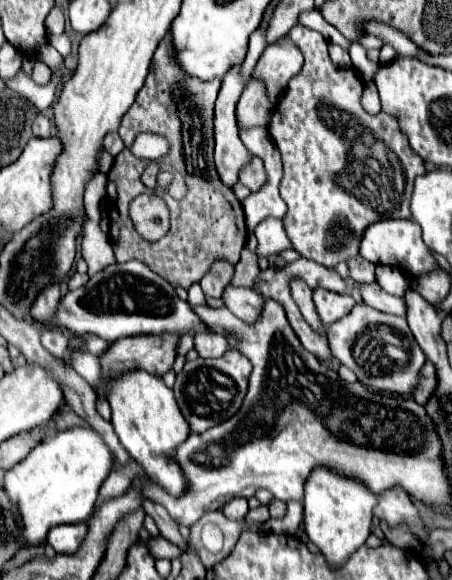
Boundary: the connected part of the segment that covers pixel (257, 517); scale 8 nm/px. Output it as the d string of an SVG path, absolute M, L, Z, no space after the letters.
M259 507L259 509L250 509L245 519L249 523L265 523L269 519L269 511L267 507Z

